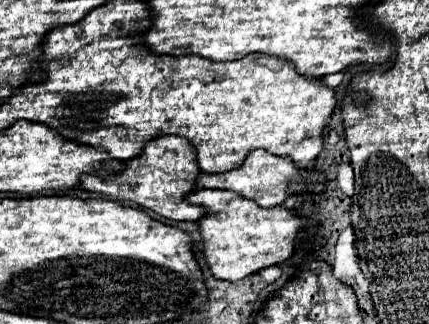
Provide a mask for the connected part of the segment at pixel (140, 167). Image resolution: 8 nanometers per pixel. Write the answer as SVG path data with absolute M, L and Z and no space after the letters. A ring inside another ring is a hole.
M160 135L150 141L146 141L142 153L136 159L124 161L124 169L118 173L108 175L108 179L96 177L96 175L82 175L80 177L80 187L92 193L102 193L112 197L114 201L126 203L138 203L142 209L156 211L164 219L172 221L194 221L200 219L206 211L202 207L190 205L184 201L184 195L188 191L194 191L194 179L200 173L196 165L196 155L192 151L192 145L184 137L170 137L170 135Z

